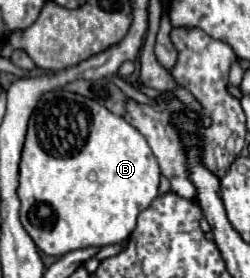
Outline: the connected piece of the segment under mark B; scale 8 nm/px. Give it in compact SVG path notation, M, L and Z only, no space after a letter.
M60 90L46 110L30 116L28 134L20 160L18 198L22 202L20 222L38 250L48 256L64 256L78 248L108 246L126 240L136 228L136 218L158 196L160 168L144 136L122 116L114 116L98 102Z

